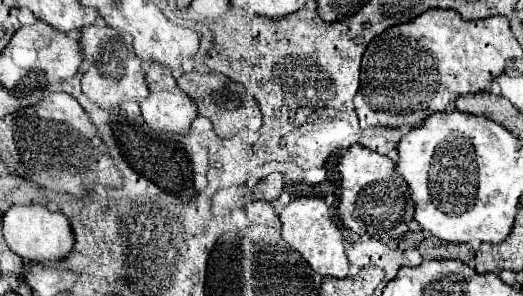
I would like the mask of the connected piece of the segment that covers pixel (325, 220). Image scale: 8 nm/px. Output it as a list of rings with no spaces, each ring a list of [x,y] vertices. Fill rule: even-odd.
[[[300,197],[290,201],[280,211],[280,221],[282,221],[282,239],[296,251],[300,251],[316,273],[330,277],[348,277],[348,259],[344,253],[342,233],[332,221],[328,205],[324,203],[322,197]],[[312,201],[316,209],[312,207]]]

